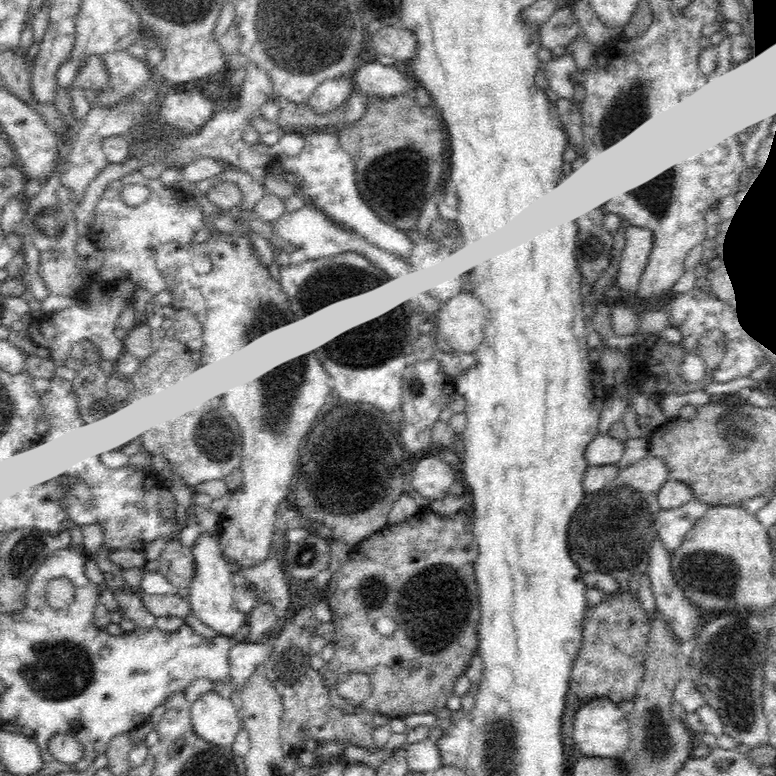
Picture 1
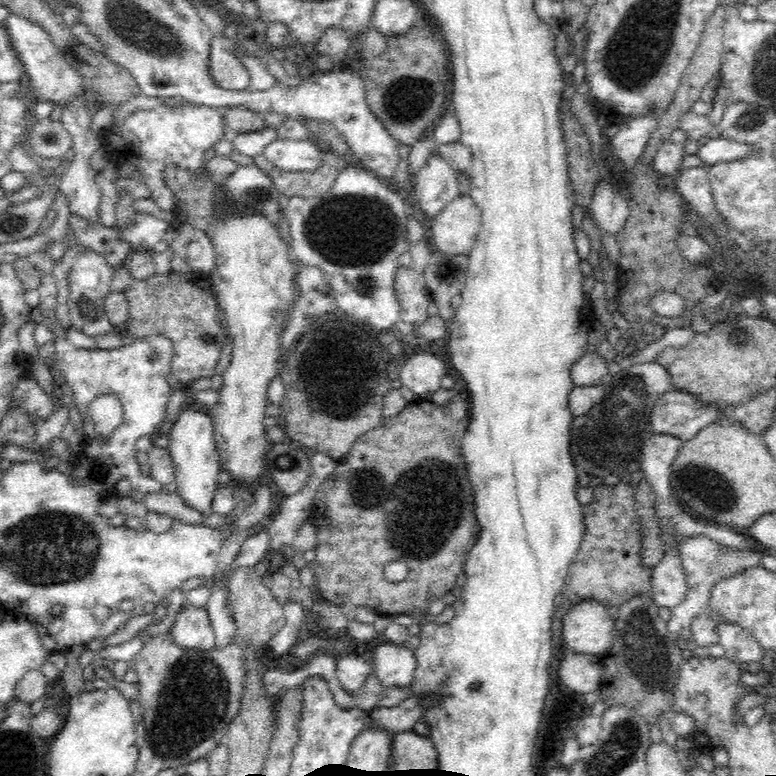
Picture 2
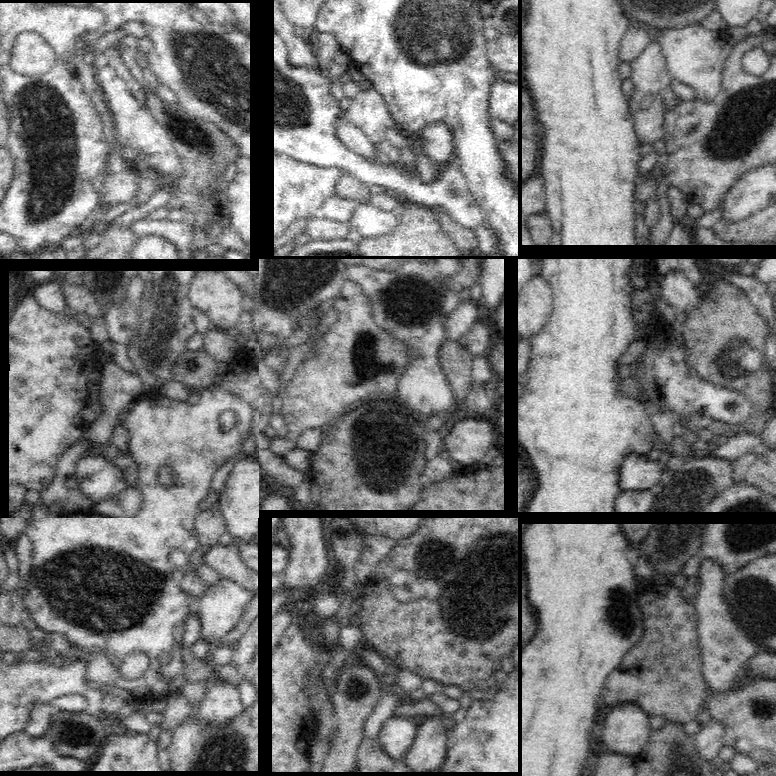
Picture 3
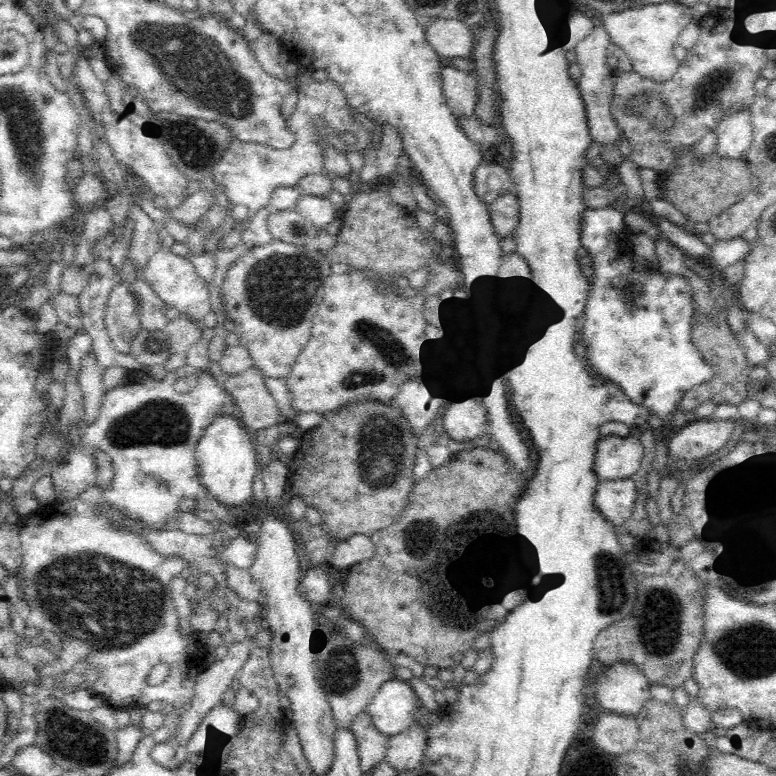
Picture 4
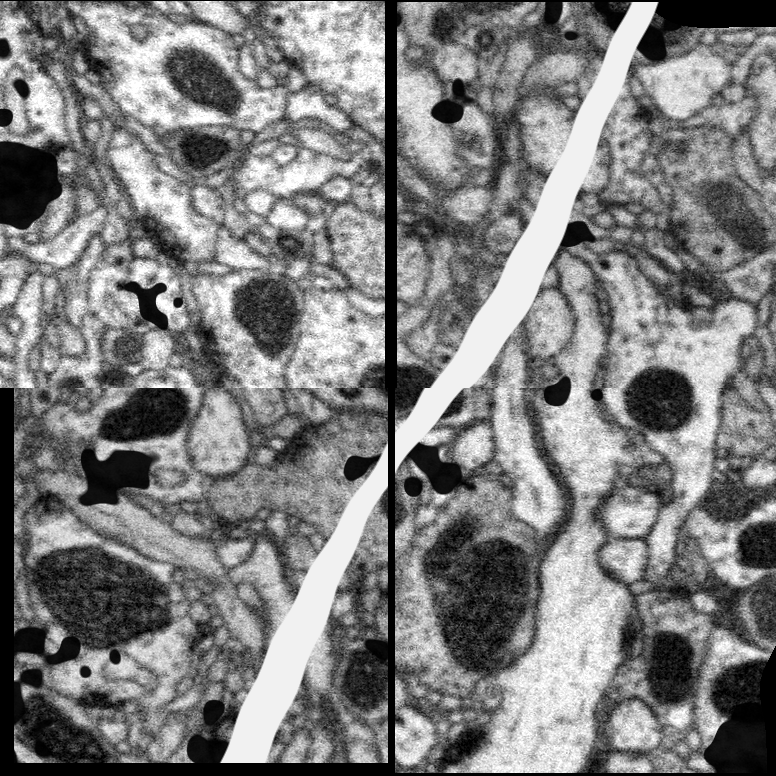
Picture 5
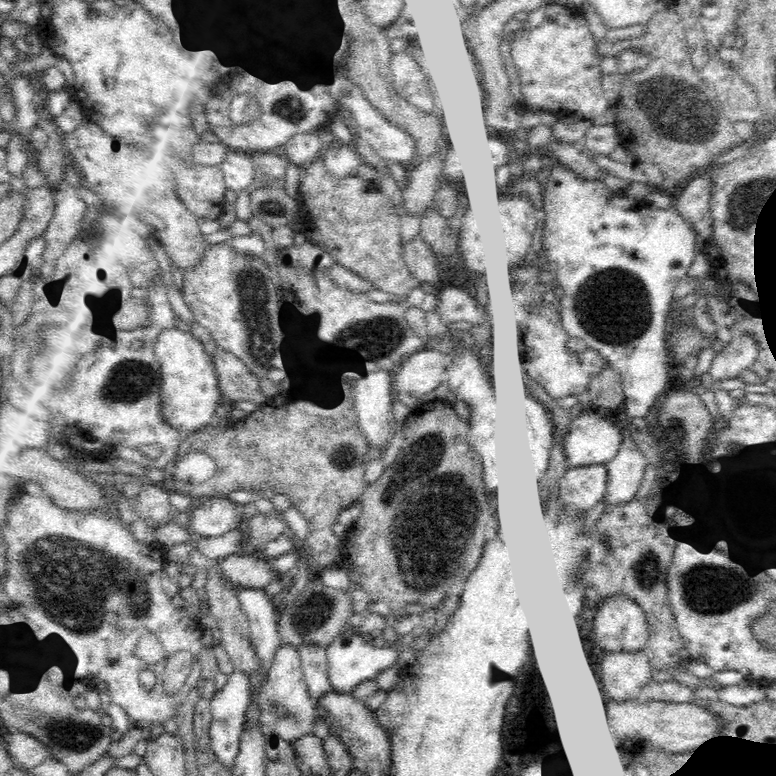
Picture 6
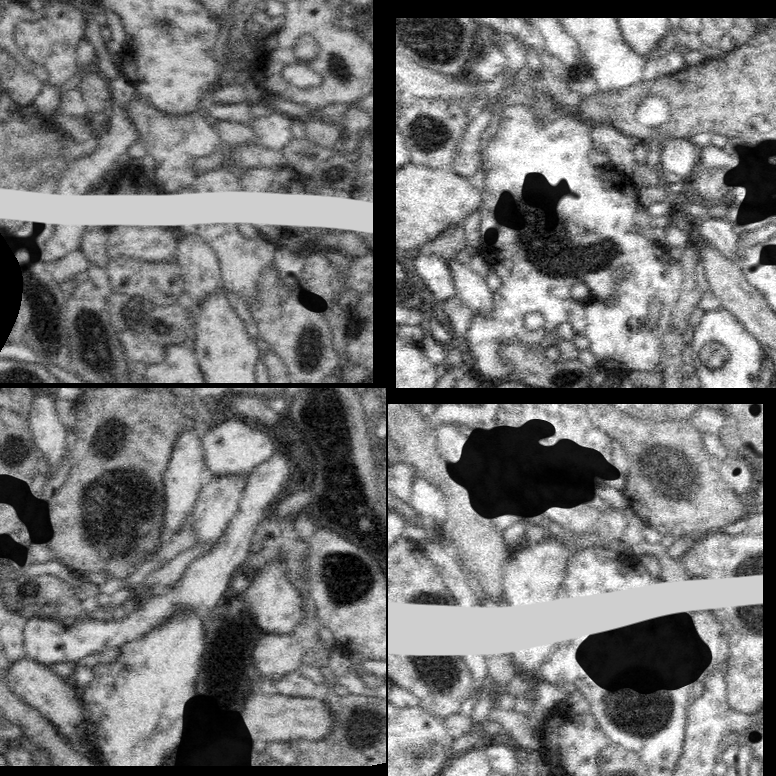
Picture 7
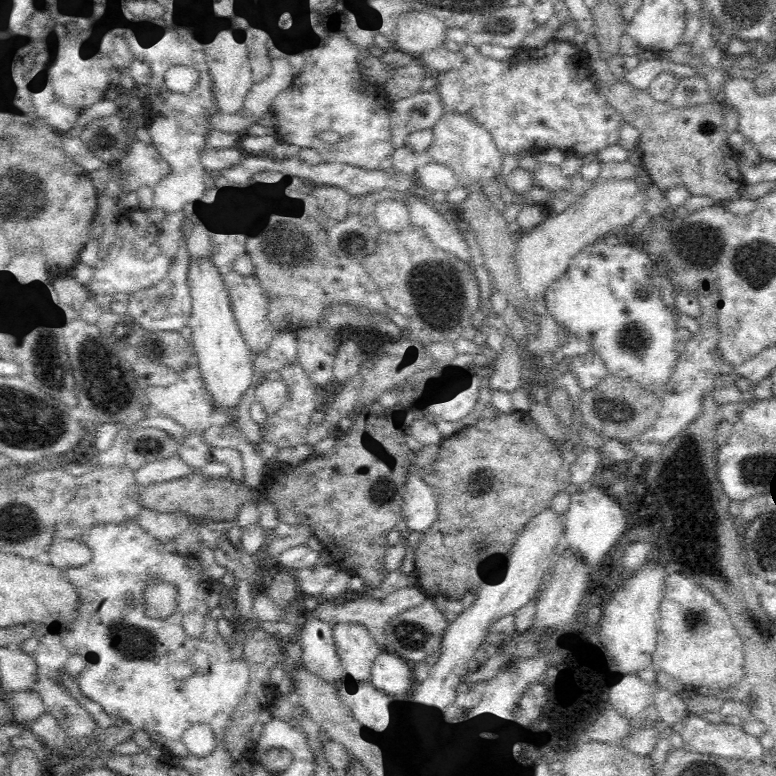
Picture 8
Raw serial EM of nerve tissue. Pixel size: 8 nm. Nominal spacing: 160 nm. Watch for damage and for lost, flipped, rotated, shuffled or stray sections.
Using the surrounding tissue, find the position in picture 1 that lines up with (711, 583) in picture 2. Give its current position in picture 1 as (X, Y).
(728, 683)

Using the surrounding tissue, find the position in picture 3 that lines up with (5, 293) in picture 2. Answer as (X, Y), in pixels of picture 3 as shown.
(81, 348)

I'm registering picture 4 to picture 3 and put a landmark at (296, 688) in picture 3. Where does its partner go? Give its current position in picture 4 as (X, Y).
(280, 684)

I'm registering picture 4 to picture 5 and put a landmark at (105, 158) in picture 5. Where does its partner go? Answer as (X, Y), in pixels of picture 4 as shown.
(118, 155)

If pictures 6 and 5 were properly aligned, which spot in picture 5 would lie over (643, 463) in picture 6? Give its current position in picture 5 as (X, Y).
(679, 554)

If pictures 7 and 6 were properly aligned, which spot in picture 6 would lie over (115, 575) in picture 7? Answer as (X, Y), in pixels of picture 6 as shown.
(426, 587)

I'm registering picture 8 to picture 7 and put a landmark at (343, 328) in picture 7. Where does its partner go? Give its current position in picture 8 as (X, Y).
(340, 360)

